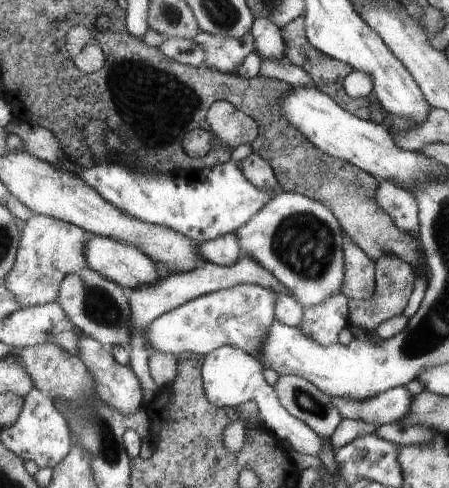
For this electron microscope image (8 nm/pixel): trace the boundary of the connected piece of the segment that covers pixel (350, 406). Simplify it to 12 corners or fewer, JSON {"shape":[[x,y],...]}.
{"shape":[[396,387],[364,400],[329,399],[344,419],[383,425],[405,417],[413,396]]}

